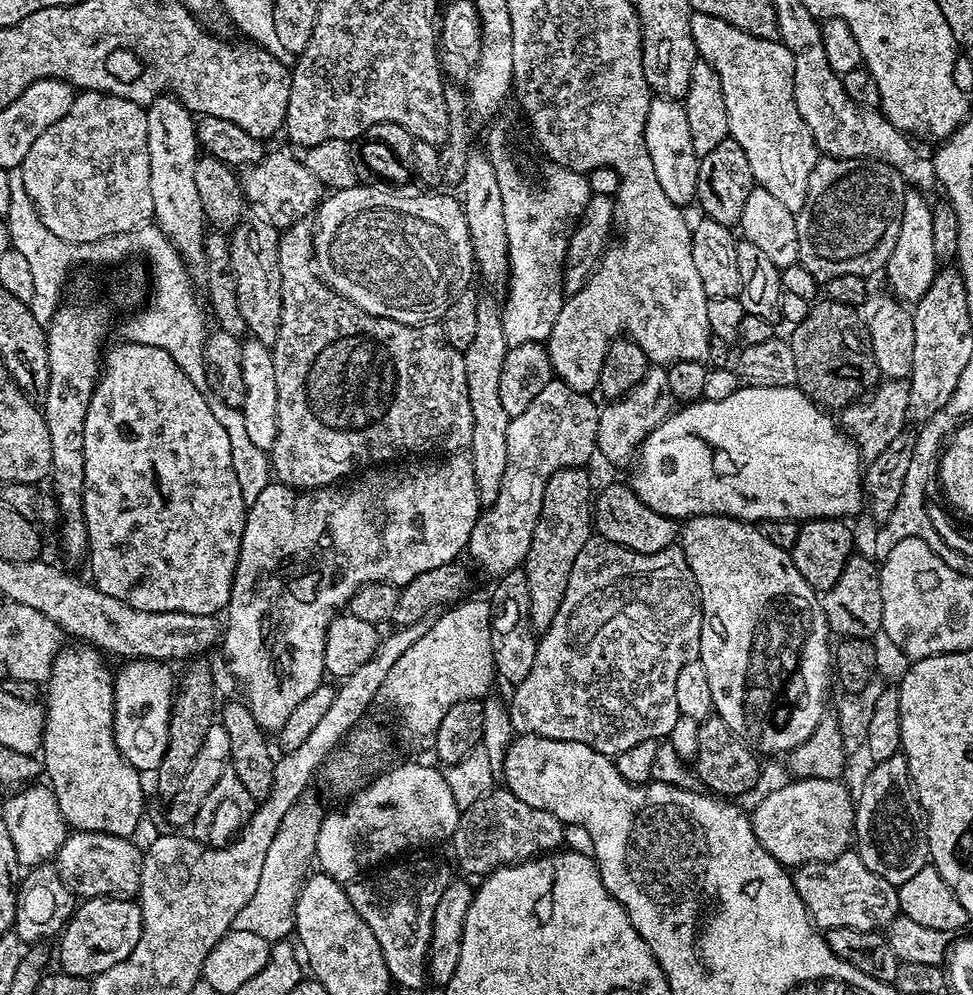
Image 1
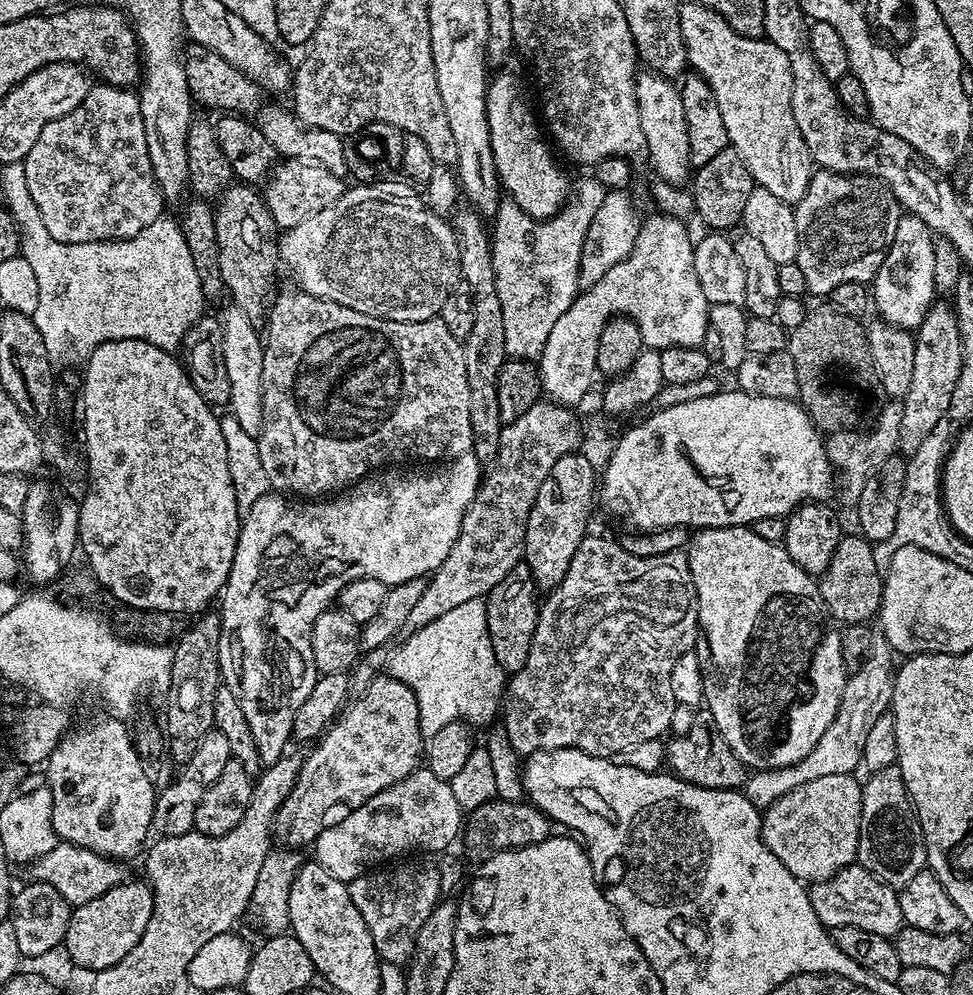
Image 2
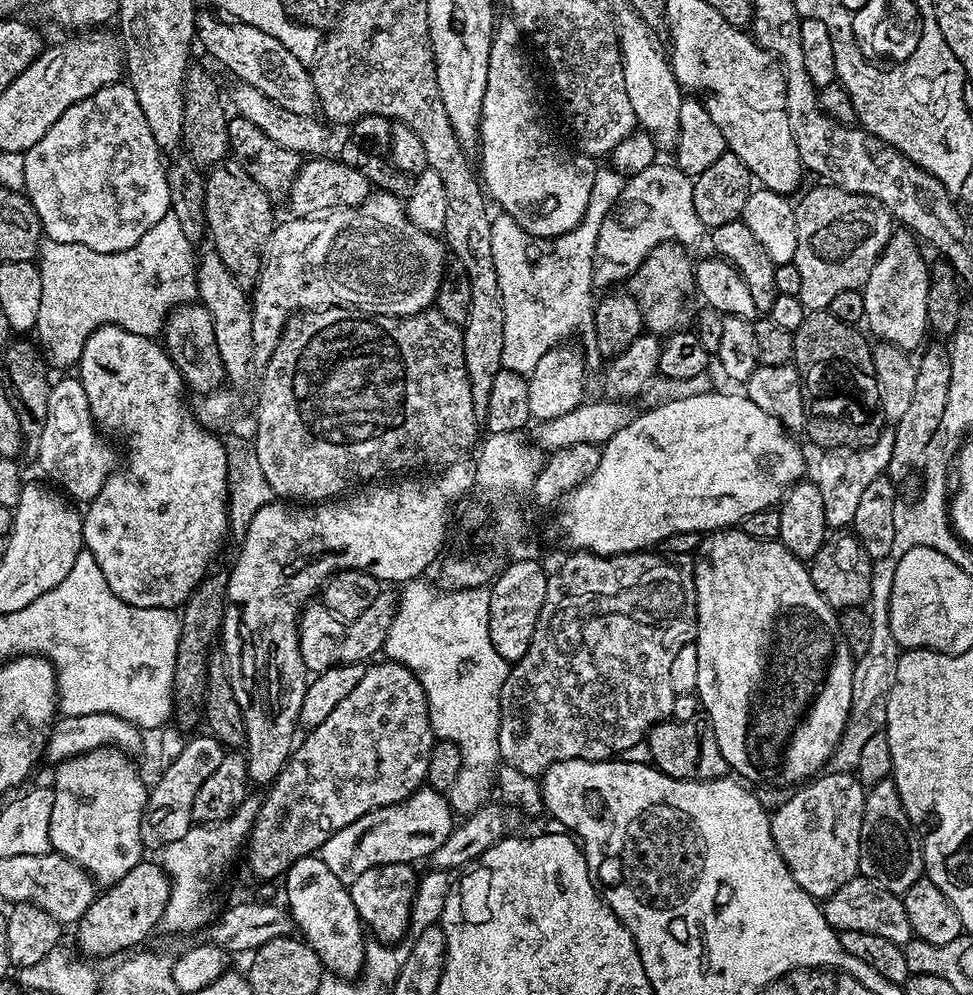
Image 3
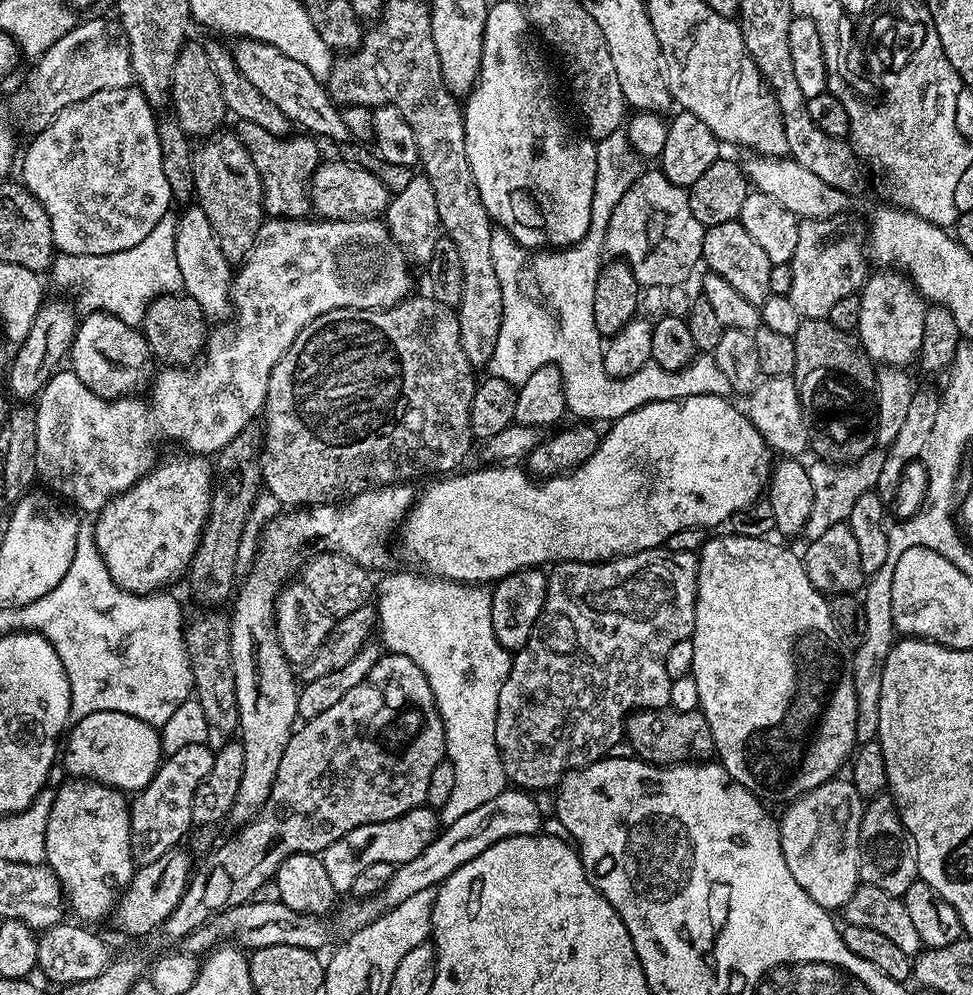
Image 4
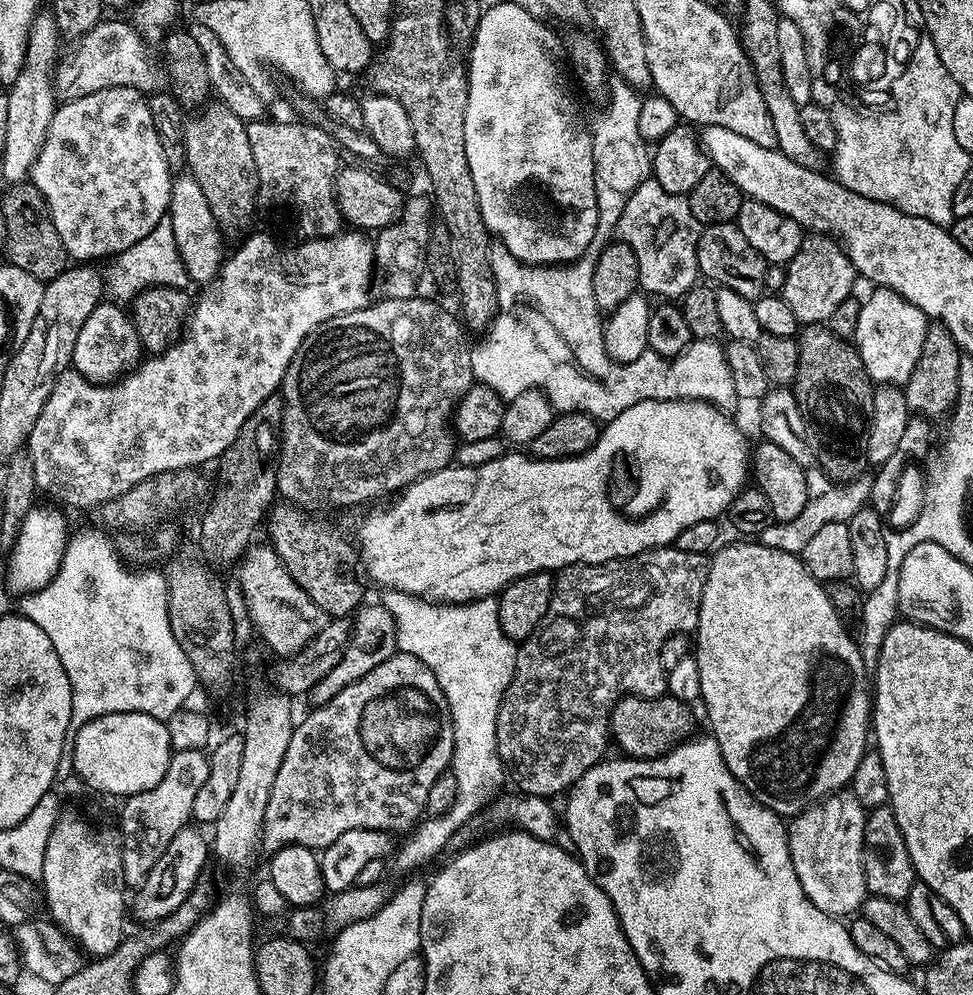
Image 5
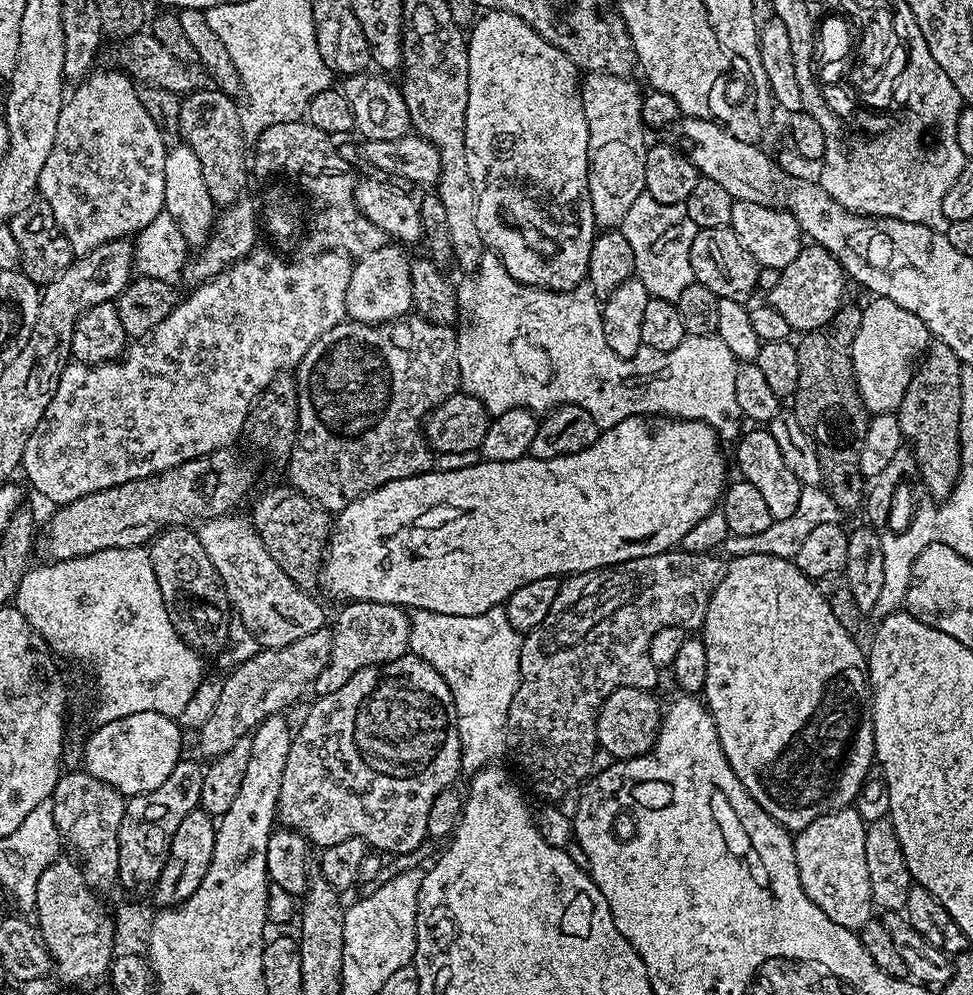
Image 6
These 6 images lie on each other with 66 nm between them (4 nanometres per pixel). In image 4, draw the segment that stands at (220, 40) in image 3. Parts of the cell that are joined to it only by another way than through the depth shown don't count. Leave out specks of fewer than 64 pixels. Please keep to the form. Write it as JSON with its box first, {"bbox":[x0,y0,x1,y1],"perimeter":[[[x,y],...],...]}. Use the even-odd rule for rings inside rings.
{"bbox":[231,38,351,144],"perimeter":[[[240,38],[235,41],[236,48],[231,49],[232,57],[236,60],[238,70],[259,90],[282,114],[286,114],[289,123],[296,123],[303,131],[315,137],[334,140],[336,144],[351,141],[351,134],[347,120],[335,100],[328,95],[327,87],[302,62],[282,54],[274,46],[261,40]],[[269,68],[272,72],[264,72]]]}

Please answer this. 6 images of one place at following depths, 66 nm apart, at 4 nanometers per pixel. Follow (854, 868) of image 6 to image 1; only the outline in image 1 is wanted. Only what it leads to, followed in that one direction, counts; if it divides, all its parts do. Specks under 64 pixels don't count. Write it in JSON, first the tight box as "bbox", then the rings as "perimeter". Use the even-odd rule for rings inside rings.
{"bbox":[751,776,856,866],"perimeter":[[[817,776],[796,778],[786,786],[782,786],[782,790],[774,790],[774,794],[762,798],[762,802],[758,802],[758,806],[751,809],[752,829],[758,842],[762,842],[762,846],[779,864],[785,866],[821,864],[849,851],[854,840],[856,806],[853,793],[848,793],[847,786],[840,783],[844,782],[839,779],[823,780]]]}

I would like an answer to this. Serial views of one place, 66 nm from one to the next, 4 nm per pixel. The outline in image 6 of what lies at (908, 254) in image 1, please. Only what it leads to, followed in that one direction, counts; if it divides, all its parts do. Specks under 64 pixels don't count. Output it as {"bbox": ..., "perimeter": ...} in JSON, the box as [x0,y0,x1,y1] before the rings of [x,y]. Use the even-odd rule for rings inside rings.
{"bbox":[850,296,930,413],"perimeter":[[[877,296],[869,301],[869,304],[863,305],[862,326],[858,330],[858,338],[854,338],[850,349],[852,373],[864,407],[869,413],[896,412],[910,386],[913,372],[916,371],[924,353],[928,350],[930,335],[922,318],[918,318],[918,314],[910,314],[910,310],[902,310],[902,306],[890,302],[890,298]]]}

